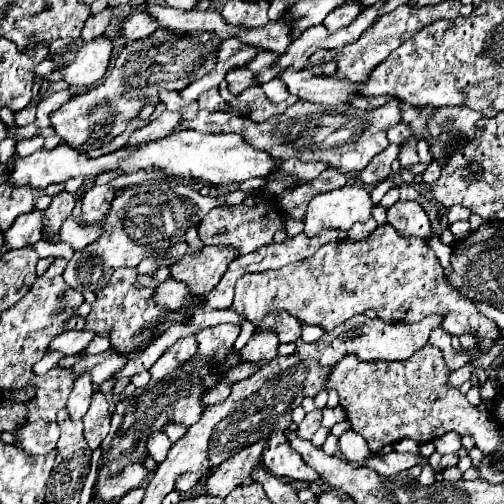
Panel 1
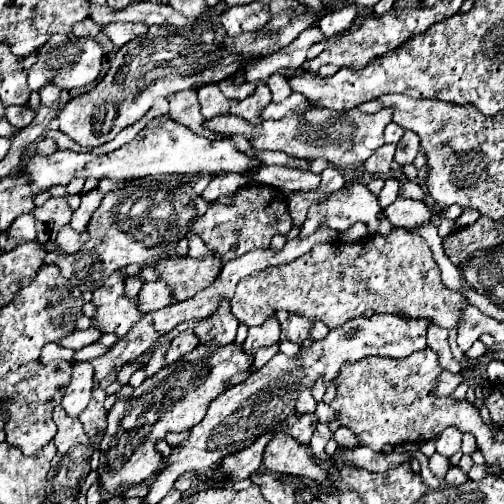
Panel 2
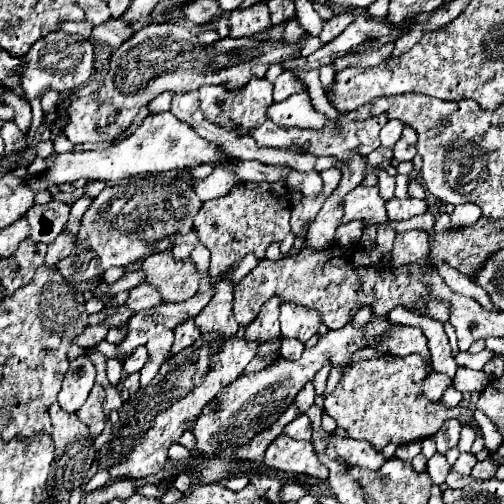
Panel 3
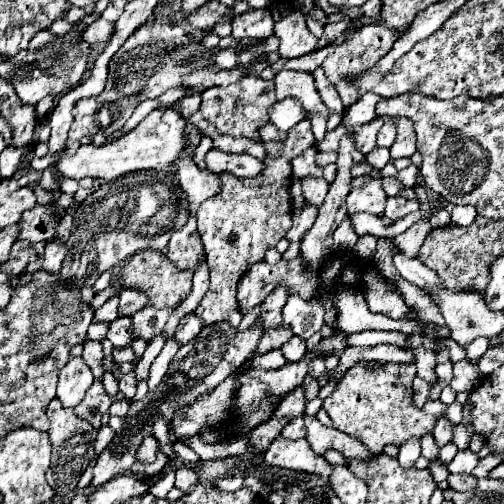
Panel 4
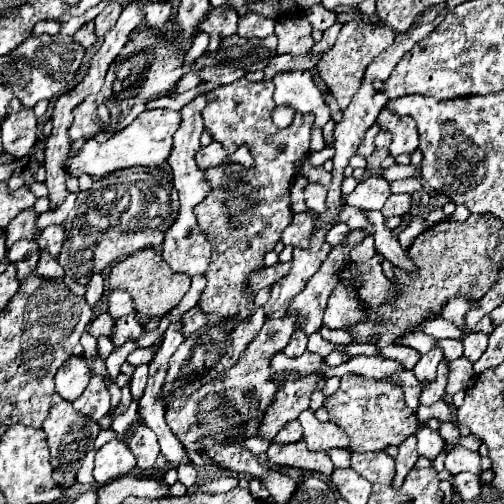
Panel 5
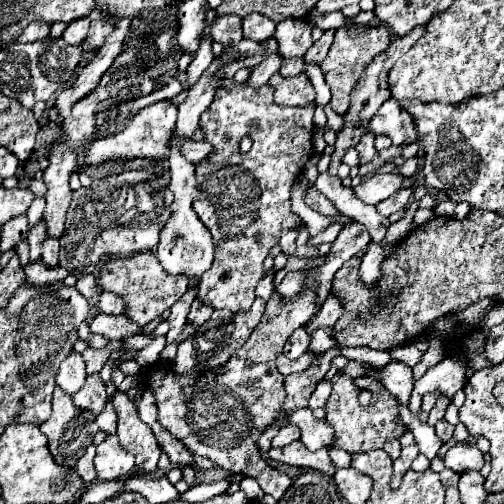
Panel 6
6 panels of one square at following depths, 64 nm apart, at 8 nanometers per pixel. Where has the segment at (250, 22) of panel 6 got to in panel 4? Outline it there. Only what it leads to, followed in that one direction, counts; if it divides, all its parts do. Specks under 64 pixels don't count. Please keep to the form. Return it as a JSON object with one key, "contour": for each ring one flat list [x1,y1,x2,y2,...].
{"contour":[[268,8,248,10,232,18,234,38,268,38,274,34,274,20]]}

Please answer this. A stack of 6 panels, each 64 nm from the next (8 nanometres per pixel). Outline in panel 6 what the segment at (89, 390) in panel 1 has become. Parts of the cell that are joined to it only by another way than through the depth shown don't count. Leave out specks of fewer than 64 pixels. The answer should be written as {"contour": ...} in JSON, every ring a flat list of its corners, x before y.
{"contour":[[70,352,56,372,56,386,72,396,84,386,86,376,88,374,86,374,86,364,84,364,82,354]]}

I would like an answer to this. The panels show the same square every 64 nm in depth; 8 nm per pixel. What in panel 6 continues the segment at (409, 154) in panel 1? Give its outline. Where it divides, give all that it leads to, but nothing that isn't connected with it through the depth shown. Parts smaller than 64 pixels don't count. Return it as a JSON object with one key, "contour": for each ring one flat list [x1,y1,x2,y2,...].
{"contour":[[386,100,380,106,368,130,372,130,374,134,390,136,394,146,408,146,418,140,418,132,412,116,408,116,408,112,400,112,396,100]]}

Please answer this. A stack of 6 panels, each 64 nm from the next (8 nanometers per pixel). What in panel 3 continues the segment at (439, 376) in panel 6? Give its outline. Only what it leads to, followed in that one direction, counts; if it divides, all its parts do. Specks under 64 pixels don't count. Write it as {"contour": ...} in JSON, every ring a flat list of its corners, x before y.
{"contour":[[460,366,456,376,454,376,454,388,460,390,460,392,482,392,486,386,488,386,488,378,484,372,476,372,476,370,470,370,470,368,464,368]]}

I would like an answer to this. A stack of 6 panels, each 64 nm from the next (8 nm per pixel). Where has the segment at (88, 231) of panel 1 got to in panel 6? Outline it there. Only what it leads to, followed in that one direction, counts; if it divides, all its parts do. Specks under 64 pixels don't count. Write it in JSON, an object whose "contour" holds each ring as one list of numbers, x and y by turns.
{"contour":[[44,262,28,264,28,268,24,268,24,272,26,272,28,282,36,284,36,286,46,286,46,284,62,282,69,275,66,269,48,268]]}

